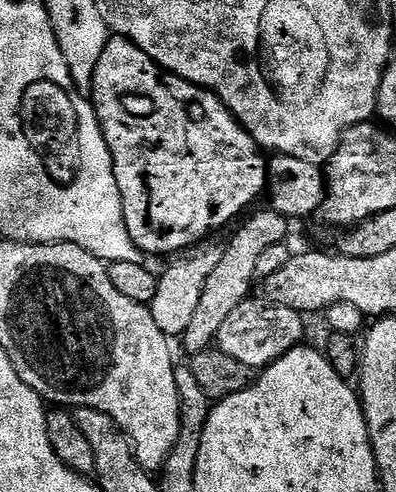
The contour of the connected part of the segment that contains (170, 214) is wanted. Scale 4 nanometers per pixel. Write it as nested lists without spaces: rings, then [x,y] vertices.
[[[110,37],[103,48],[95,68],[91,101],[111,152],[127,232],[145,255],[180,255],[180,250],[195,245],[212,230],[227,225],[232,218],[240,219],[240,214],[266,193],[266,155],[231,111],[209,91],[162,70],[129,39]]]

